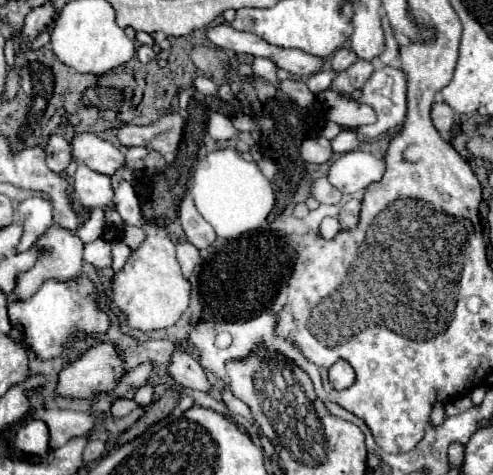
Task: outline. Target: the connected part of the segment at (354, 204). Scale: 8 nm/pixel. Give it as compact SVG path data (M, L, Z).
M348 200L338 214L338 222L342 226L342 230L354 230L358 226L358 218L360 218L360 200Z

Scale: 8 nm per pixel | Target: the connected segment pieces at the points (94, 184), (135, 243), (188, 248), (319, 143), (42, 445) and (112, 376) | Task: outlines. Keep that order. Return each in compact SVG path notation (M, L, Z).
M78 164L74 178L72 178L72 184L74 184L74 194L76 194L78 202L86 210L112 208L112 194L114 192L112 192L112 184L110 184L108 176L96 174L88 166Z
M124 226L122 228L122 242L126 246L130 246L132 250L138 248L144 242L144 230L136 228L136 226Z
M176 242L176 260L182 266L184 278L188 278L192 274L194 266L200 262L200 254L190 242Z
M312 136L306 138L300 146L300 158L306 164L324 164L328 162L332 156L332 148L330 148L330 140L324 136Z
M42 420L26 422L14 438L14 446L18 450L22 450L26 454L36 454L36 456L48 454L48 442L50 442L48 426Z
M86 338L86 342L92 342L88 354L60 372L56 388L60 396L88 398L94 392L108 392L124 376L122 358L116 354L114 346L92 338Z

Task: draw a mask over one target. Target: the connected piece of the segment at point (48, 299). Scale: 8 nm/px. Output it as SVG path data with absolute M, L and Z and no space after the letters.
M74 278L72 282L44 282L44 286L28 300L8 306L12 324L24 324L24 342L42 358L54 358L62 352L62 344L72 338L72 332L104 334L108 330L108 316L96 310L94 284L88 278Z

